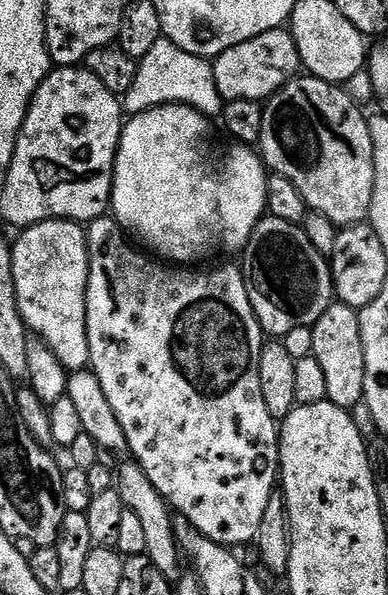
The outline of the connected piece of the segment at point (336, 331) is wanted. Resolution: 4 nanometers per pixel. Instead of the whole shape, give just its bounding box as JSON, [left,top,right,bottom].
[311,308,366,412]

